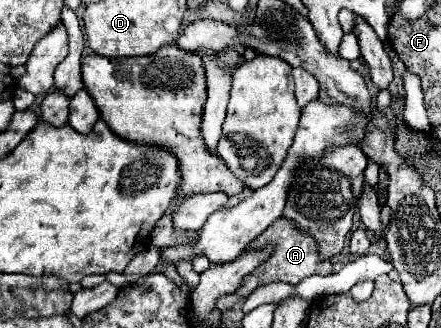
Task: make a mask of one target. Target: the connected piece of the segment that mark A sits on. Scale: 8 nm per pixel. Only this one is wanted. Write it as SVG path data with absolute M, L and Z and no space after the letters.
M285 218L275 220L247 250L257 248L257 246L265 246L265 244L273 244L273 246L275 246L275 252L273 252L261 266L257 266L257 270L253 272L253 276L265 280L265 284L267 284L267 282L299 284L305 276L313 276L313 274L323 274L323 276L327 276L327 274L333 272L329 260L319 260L319 252L317 252L315 240L313 240L309 234L297 230L297 228L293 226L293 222L289 222L289 220L285 220Z

